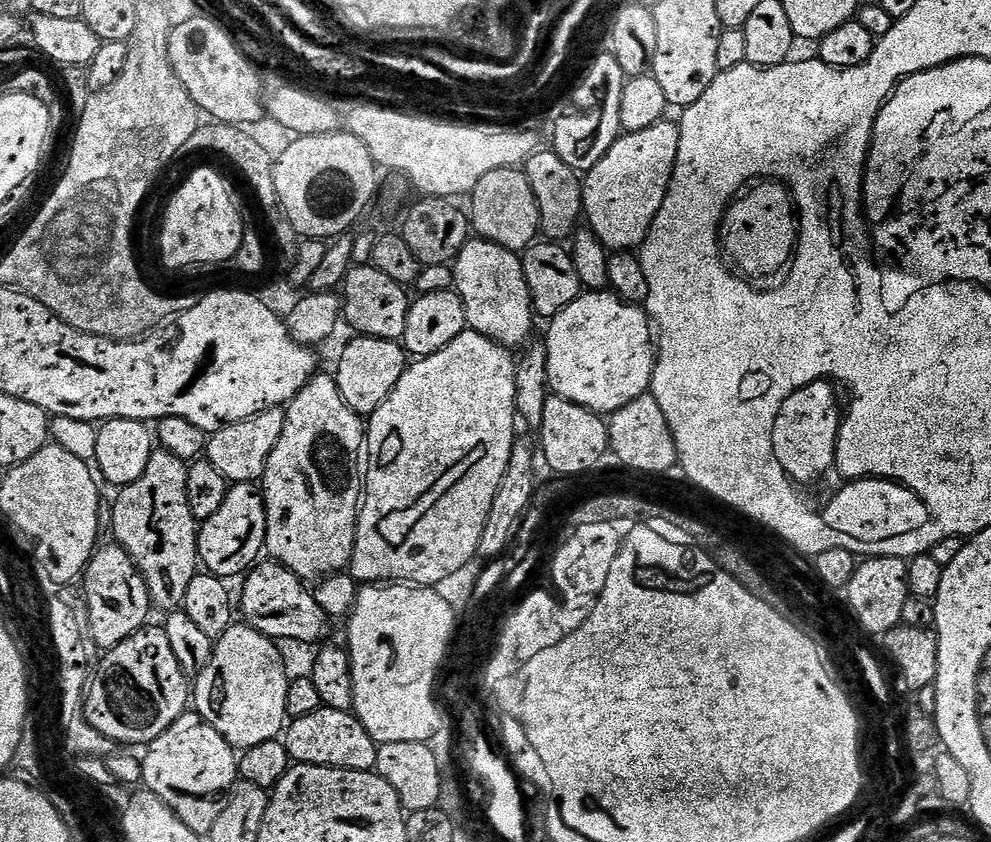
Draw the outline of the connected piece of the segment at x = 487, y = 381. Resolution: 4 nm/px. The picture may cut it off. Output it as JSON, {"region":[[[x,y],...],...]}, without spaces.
{"region":[[[466,330],[450,342],[450,346],[442,346],[429,356],[421,356],[405,367],[404,373],[394,386],[394,390],[378,406],[378,410],[366,420],[366,467],[362,472],[362,503],[360,514],[356,518],[356,541],[352,551],[350,574],[361,585],[383,585],[385,582],[407,582],[413,586],[440,586],[443,580],[460,572],[472,559],[477,559],[480,551],[480,539],[486,526],[486,518],[490,514],[490,506],[494,506],[494,494],[498,494],[498,486],[502,482],[502,474],[506,474],[506,466],[510,462],[512,447],[518,442],[516,436],[516,365],[511,351],[504,349],[490,338],[477,332]]]}

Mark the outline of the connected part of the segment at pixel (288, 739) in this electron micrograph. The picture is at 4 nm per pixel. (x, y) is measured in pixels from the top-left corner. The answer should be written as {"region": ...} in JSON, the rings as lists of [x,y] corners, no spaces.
{"region":[[[320,707],[316,712],[297,716],[285,727],[282,739],[289,761],[327,768],[349,768],[370,772],[376,766],[376,740],[370,738],[366,726],[352,712]]]}

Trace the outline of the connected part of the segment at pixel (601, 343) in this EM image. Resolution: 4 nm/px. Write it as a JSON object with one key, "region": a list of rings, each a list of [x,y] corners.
{"region":[[[584,290],[577,300],[566,306],[566,310],[551,317],[549,324],[552,325],[548,328],[548,341],[543,341],[542,347],[546,350],[547,387],[555,395],[591,412],[611,414],[651,389],[652,371],[656,365],[654,328],[641,305],[621,300],[611,290]]]}

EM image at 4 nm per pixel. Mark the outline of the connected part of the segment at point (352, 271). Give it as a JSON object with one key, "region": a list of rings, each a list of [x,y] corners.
{"region":[[[364,262],[361,268],[356,267],[349,267],[342,277],[342,288],[344,284],[344,292],[342,291],[342,316],[346,324],[348,320],[349,326],[354,330],[353,333],[361,336],[403,341],[410,303],[410,296],[404,293],[407,292],[405,285],[394,282],[394,278],[389,278],[386,274],[382,274],[382,270],[372,267],[371,263]]]}

